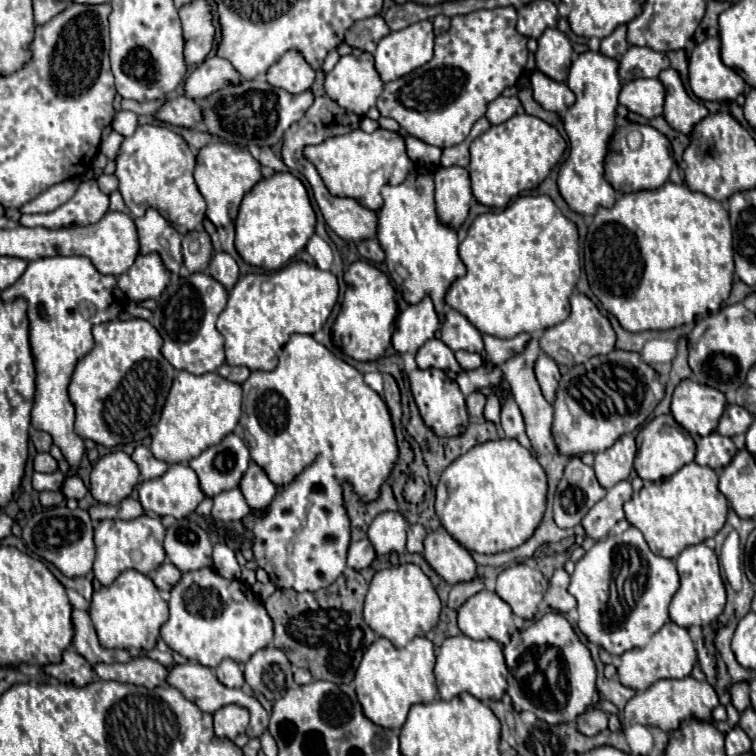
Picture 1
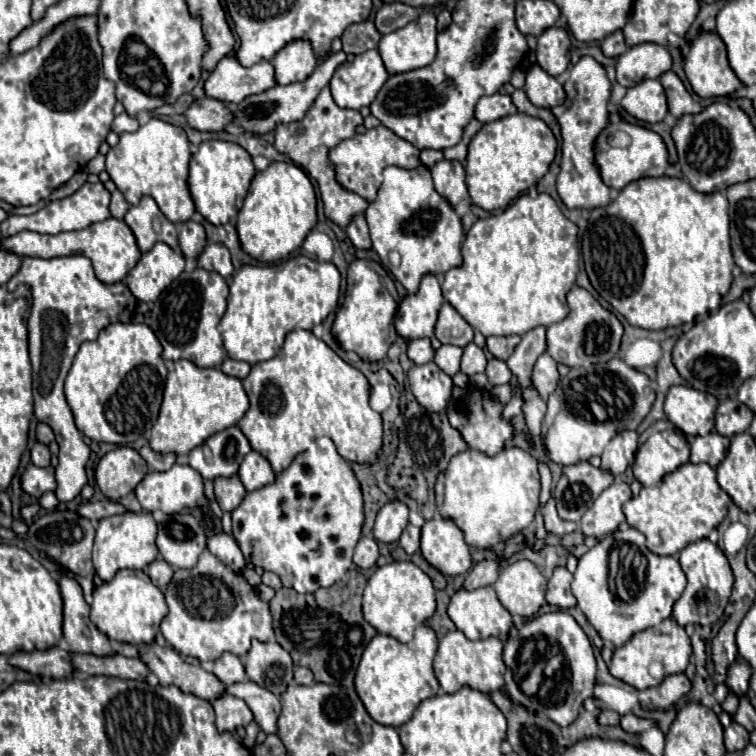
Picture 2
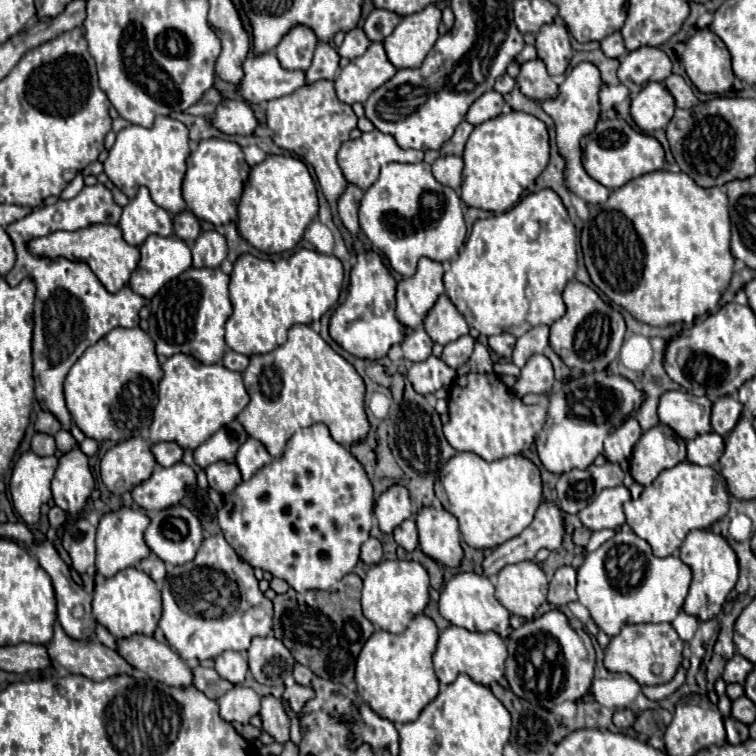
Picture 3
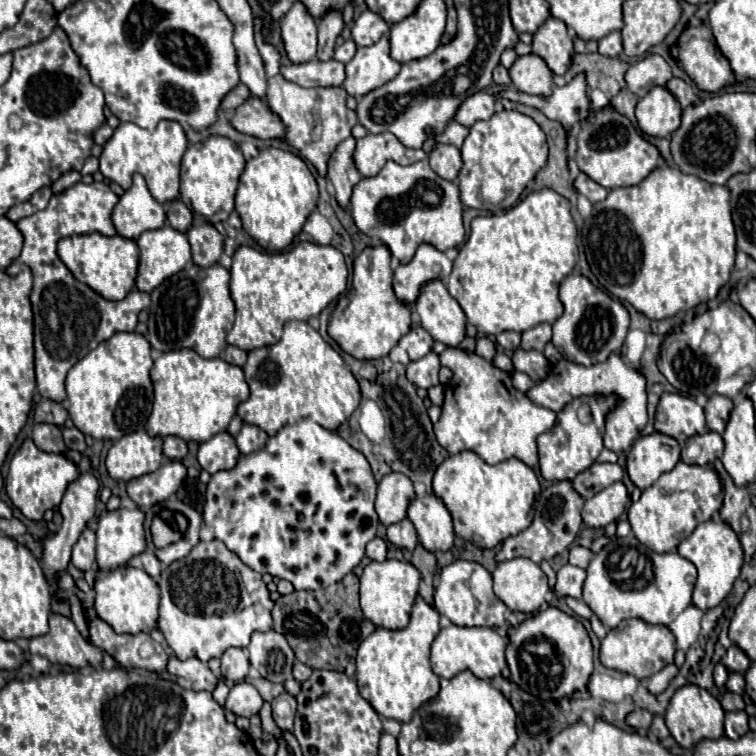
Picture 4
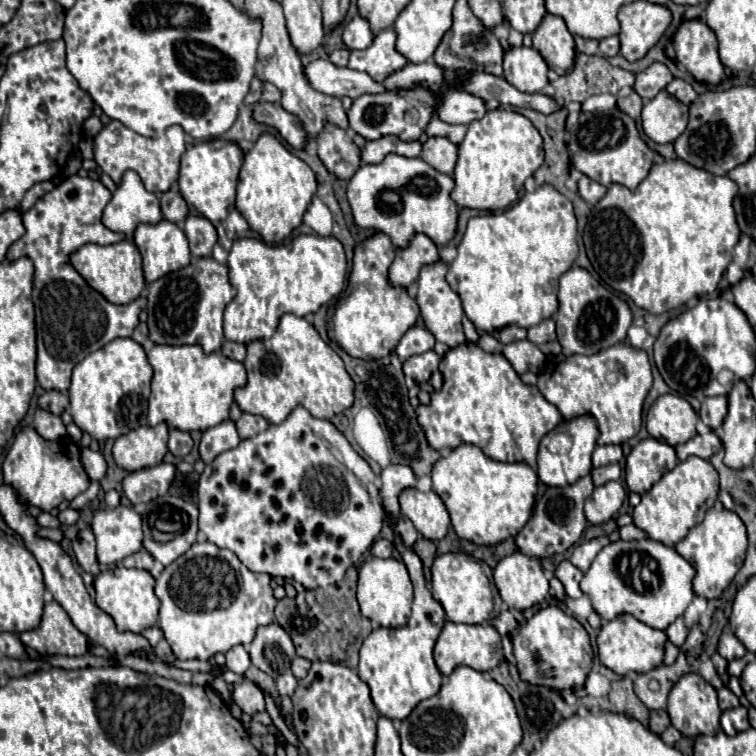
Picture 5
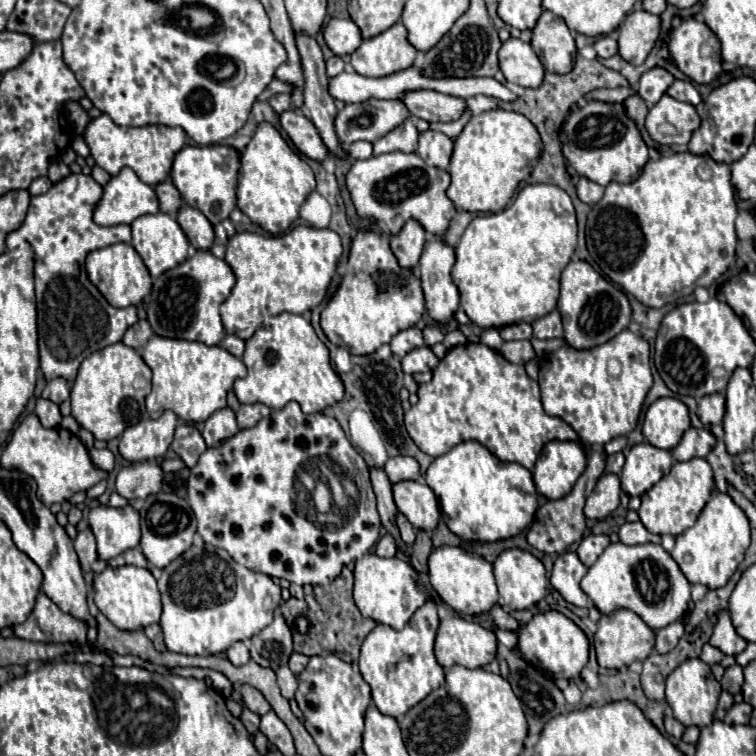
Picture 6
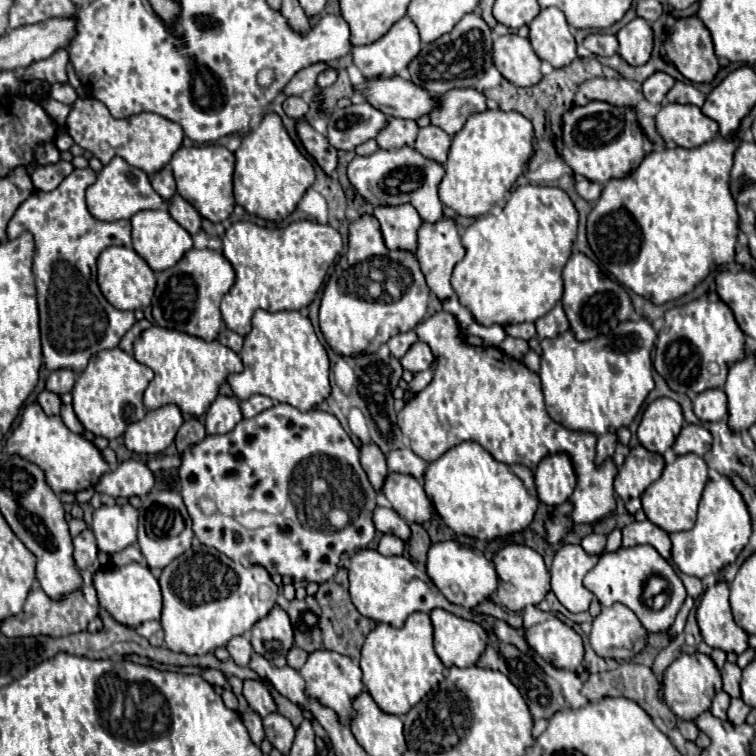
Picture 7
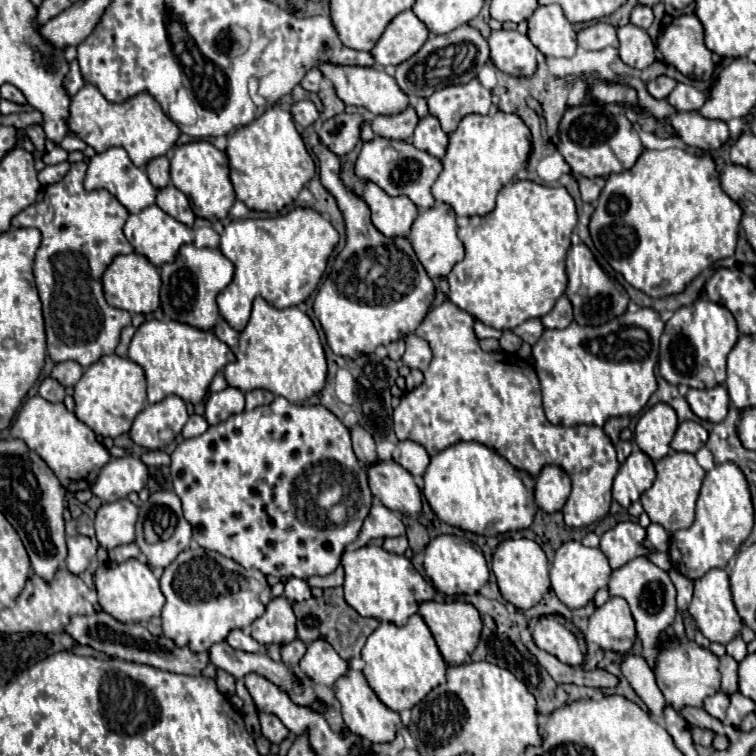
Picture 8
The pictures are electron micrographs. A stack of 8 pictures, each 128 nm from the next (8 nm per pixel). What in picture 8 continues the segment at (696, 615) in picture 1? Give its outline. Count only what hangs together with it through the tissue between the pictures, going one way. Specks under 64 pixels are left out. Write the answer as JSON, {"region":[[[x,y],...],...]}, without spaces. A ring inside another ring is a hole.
{"region":[[[732,462],[716,464],[706,472],[696,502],[696,520],[690,528],[678,530],[670,538],[670,562],[686,578],[698,580],[712,568],[726,568],[742,542],[750,536],[754,524],[754,506],[750,486],[740,468]]]}

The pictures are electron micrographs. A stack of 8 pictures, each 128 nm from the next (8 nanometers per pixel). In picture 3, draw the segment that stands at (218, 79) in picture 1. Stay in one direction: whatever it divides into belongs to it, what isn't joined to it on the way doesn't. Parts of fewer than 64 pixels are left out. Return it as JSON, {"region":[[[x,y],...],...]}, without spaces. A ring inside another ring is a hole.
{"region":[[[248,54],[244,62],[244,80],[240,84],[242,96],[250,104],[262,104],[272,98],[292,94],[296,88],[304,86],[302,70],[286,70],[280,66],[274,54]]]}

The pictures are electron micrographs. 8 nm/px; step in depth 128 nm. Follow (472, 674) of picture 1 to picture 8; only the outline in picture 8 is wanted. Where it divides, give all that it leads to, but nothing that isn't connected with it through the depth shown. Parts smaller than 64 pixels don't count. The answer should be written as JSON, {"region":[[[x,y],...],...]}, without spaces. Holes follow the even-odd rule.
{"region":[[[428,600],[428,602],[422,602],[418,606],[418,614],[428,624],[428,628],[430,628],[430,632],[432,632],[436,644],[438,644],[438,650],[448,664],[462,664],[472,654],[472,650],[476,648],[478,638],[480,638],[482,620],[480,620],[478,610],[470,602]]]}

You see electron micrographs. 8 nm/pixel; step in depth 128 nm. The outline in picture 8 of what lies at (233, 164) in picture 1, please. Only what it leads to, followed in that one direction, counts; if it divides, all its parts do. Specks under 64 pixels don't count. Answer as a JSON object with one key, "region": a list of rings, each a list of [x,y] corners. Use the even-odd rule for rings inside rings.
{"region":[[[194,140],[178,146],[170,160],[170,178],[172,184],[188,196],[194,214],[200,218],[224,220],[236,200],[228,176],[228,158],[222,150],[214,148],[210,142]]]}

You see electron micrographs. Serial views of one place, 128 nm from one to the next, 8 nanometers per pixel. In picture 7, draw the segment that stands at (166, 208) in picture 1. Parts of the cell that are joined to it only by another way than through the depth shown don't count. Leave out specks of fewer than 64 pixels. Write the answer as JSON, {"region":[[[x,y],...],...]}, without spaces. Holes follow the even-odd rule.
{"region":[[[92,96],[76,98],[66,118],[66,126],[72,140],[84,150],[92,152],[96,158],[100,158],[102,164],[108,164],[108,160],[112,160],[114,156],[122,156],[130,166],[144,170],[148,176],[152,172],[158,172],[170,162],[172,154],[182,146],[182,138],[184,138],[180,124],[166,120],[160,114],[140,112],[130,118],[118,120],[118,118],[112,118],[108,108]]]}

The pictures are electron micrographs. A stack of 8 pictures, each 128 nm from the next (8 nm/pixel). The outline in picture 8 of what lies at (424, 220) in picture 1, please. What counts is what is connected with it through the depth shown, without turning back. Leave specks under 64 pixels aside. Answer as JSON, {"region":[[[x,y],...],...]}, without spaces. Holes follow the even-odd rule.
{"region":[[[374,136],[372,140],[366,140],[356,160],[356,174],[360,178],[376,182],[390,196],[400,196],[400,194],[408,196],[418,206],[418,210],[432,208],[432,204],[436,202],[434,196],[430,194],[430,188],[440,172],[442,172],[442,162],[432,154],[418,150],[412,142],[390,140],[382,136]]]}

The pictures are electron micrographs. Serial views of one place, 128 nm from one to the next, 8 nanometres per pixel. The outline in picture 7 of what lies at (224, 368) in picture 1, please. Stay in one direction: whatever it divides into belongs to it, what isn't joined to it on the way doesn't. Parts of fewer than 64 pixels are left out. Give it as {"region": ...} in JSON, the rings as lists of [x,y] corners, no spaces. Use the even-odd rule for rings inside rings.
{"region":[[[222,328],[222,330],[220,330],[218,340],[220,340],[224,346],[232,348],[236,354],[238,354],[240,348],[242,348],[242,336],[236,334],[236,332],[232,332],[232,330],[228,330],[228,328]]]}

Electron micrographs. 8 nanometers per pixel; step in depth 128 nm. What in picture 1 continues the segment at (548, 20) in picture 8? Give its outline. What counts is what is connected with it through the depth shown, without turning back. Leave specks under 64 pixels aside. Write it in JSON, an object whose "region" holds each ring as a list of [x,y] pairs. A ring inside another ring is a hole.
{"region":[[[548,28],[538,38],[536,66],[548,78],[564,82],[568,78],[573,52],[572,43],[564,32],[560,32],[558,28]]]}

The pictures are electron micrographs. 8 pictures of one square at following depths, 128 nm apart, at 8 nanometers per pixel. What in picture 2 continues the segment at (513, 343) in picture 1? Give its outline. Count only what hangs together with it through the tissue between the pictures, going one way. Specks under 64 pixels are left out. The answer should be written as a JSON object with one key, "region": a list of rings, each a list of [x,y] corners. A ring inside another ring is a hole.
{"region":[[[490,336],[486,338],[486,346],[490,350],[490,354],[498,360],[508,360],[508,356],[512,354],[512,350],[516,348],[516,344],[520,342],[520,336]]]}

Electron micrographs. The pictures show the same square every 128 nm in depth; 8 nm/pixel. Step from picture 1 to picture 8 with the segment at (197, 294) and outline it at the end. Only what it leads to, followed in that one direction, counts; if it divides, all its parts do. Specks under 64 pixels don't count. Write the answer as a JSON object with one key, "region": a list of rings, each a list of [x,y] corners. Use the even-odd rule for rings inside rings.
{"region":[[[184,244],[178,250],[176,260],[160,268],[160,276],[162,276],[160,308],[164,316],[168,320],[184,322],[200,330],[212,330],[218,320],[216,296],[230,284],[234,276],[234,264],[218,248],[198,248],[194,244]]]}

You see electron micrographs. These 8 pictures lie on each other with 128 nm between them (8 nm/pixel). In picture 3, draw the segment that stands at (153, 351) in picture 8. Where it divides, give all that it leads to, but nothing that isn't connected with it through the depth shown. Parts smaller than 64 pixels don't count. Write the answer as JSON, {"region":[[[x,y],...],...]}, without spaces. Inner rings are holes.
{"region":[[[174,354],[162,364],[162,380],[158,384],[158,404],[150,424],[150,440],[174,440],[182,448],[198,448],[224,424],[232,422],[248,404],[248,392],[242,384],[242,374],[224,368],[222,364],[202,364],[194,356]]]}

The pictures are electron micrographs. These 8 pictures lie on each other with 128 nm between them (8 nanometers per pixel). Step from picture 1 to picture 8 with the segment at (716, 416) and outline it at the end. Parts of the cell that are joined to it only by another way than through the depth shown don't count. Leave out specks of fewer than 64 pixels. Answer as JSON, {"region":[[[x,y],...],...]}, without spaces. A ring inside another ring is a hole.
{"region":[[[656,404],[648,408],[636,424],[634,442],[638,448],[650,456],[650,460],[660,460],[670,452],[670,440],[678,428],[676,412],[668,404]]]}

